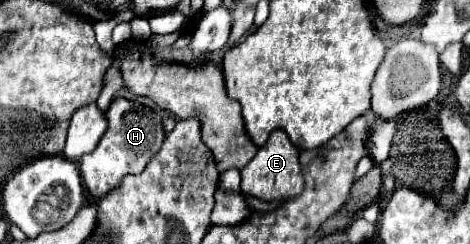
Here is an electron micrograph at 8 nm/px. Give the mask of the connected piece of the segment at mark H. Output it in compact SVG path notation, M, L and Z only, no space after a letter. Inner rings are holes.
M116 98L106 110L106 120L108 128L100 138L96 150L82 156L80 160L80 176L88 192L96 198L102 198L106 192L116 188L122 182L122 176L142 172L146 164L152 160L152 156L158 154L164 142L162 118L142 104L130 102L126 98Z

